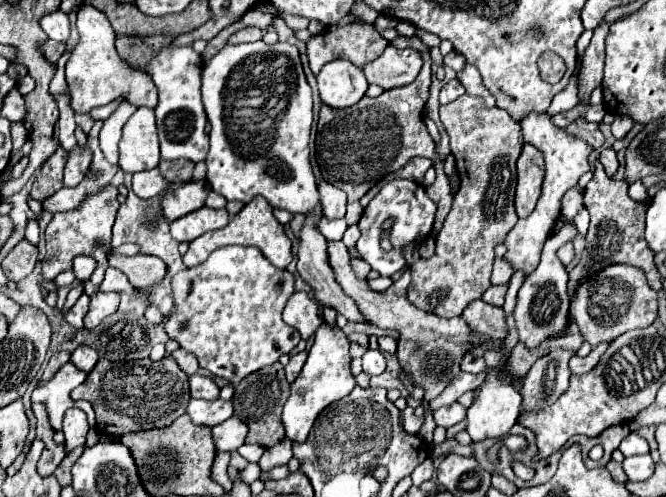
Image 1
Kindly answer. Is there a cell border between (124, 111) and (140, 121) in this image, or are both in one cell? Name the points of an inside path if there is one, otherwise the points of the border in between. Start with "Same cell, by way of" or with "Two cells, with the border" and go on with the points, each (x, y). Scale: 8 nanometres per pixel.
Two cells, with the border (117, 165), (119, 159), (119, 142), (122, 136), (124, 125), (126, 124), (126, 121), (128, 121), (128, 119), (136, 112), (137, 108)

